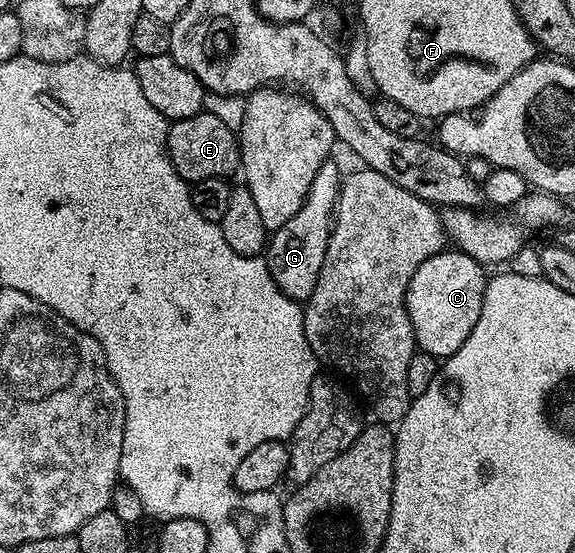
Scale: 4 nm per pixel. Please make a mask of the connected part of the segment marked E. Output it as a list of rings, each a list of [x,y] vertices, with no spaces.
[[[201,111],[198,115],[190,115],[190,119],[178,119],[169,124],[168,157],[174,163],[174,171],[178,171],[180,178],[186,182],[195,183],[215,177],[228,179],[232,172],[240,169],[240,143],[233,129],[222,123],[217,115]]]

